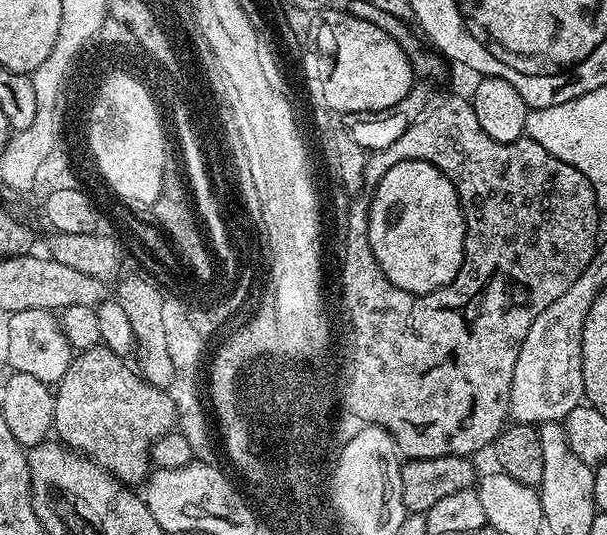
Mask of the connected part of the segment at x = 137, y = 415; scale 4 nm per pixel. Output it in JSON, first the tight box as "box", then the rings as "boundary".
{"box":[52,346,180,486],"boundary":[[[104,346],[81,349],[81,351],[71,359],[68,370],[64,374],[64,378],[58,381],[56,385],[56,391],[54,392],[54,427],[52,432],[67,448],[73,448],[74,451],[81,452],[82,455],[87,456],[89,460],[95,460],[101,468],[108,470],[120,483],[127,486],[138,486],[145,481],[146,477],[149,476],[152,471],[150,448],[164,434],[175,431],[177,424],[174,423],[178,420],[180,409],[174,404],[173,399],[170,397],[169,391],[167,391],[166,388],[158,388],[154,384],[147,384],[146,381],[142,379],[141,375],[139,375],[131,365],[130,369],[126,363],[127,361],[123,359],[123,357],[117,356],[116,353],[112,350],[108,350]]]}

